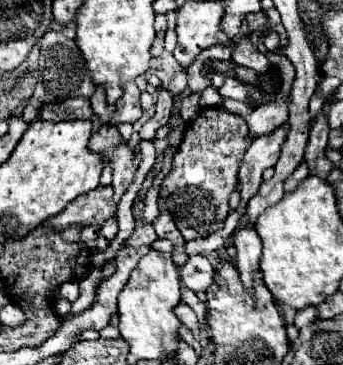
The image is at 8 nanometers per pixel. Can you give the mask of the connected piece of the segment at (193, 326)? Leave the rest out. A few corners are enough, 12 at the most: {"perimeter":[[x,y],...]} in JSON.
{"perimeter":[[187,304],[175,306],[175,316],[199,340],[197,316]]}

